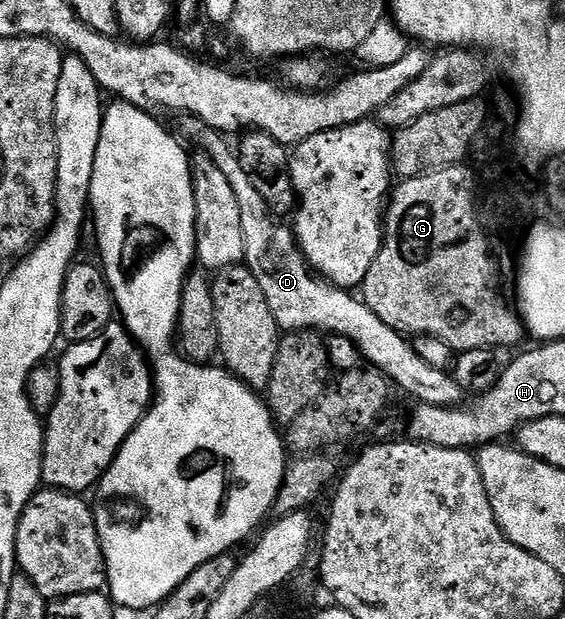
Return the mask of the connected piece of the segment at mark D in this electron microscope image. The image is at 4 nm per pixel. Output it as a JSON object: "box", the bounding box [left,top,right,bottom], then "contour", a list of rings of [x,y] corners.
{"box":[180,114,467,406],"contour":[[[193,114],[180,115],[182,139],[190,138],[227,176],[231,189],[235,191],[235,200],[239,200],[239,220],[243,224],[243,244],[245,245],[244,265],[259,280],[259,288],[263,288],[263,296],[267,296],[267,304],[271,307],[271,316],[275,316],[278,327],[282,331],[316,330],[326,335],[338,334],[347,336],[359,348],[362,359],[372,369],[380,370],[389,377],[390,383],[401,390],[406,390],[418,403],[426,406],[459,406],[466,401],[467,391],[455,384],[452,373],[431,368],[423,356],[411,345],[406,335],[395,328],[383,324],[371,308],[363,300],[358,300],[350,291],[326,282],[318,276],[305,258],[301,247],[297,245],[297,235],[292,229],[284,226],[267,208],[267,202],[259,191],[251,184],[247,172],[243,172],[243,164],[239,164],[234,143],[226,135],[215,128],[203,124]]]}

